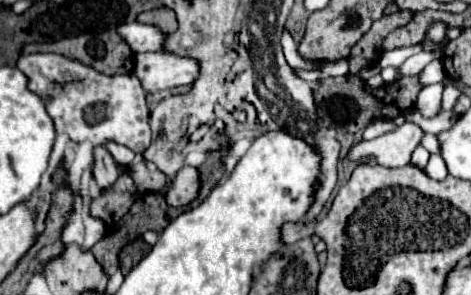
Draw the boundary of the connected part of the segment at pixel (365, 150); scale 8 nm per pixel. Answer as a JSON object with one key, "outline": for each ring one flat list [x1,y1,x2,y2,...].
{"outline":[[407,120,395,132,389,132,371,142,363,140,353,144,347,152,347,158,351,162,361,162,363,158,373,154,381,166,399,168,411,164,411,154,421,144,421,140,423,140,423,130,415,122]]}

